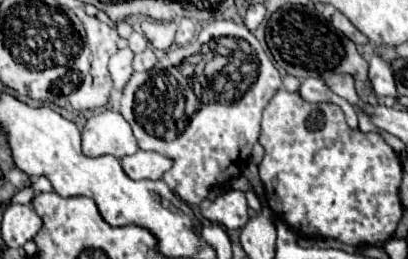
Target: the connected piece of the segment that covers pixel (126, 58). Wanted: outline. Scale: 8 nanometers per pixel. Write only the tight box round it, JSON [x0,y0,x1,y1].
[109,47,133,91]

